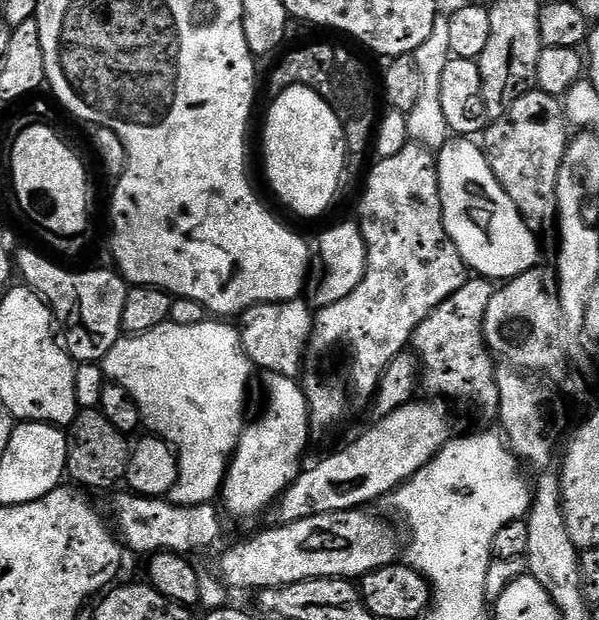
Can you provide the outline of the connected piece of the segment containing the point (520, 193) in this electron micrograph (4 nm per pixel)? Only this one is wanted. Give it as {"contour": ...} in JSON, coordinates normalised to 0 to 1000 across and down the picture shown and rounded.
{"contour":[[[886,145],[861,158],[845,182],[813,205],[801,226],[811,260],[821,268],[821,281],[828,281],[835,300],[841,300],[848,319],[855,319],[861,339],[868,339],[878,353],[878,363],[893,377],[903,376],[903,368],[932,347],[932,282],[948,231],[945,206],[948,208],[948,195],[940,163],[903,145]]]}

